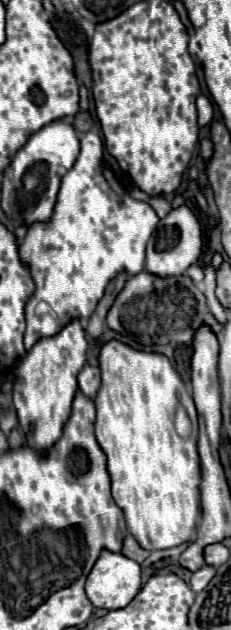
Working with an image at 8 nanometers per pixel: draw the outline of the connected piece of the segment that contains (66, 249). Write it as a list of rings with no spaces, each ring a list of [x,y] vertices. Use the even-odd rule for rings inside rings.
[[[88,131],[80,137],[80,155],[72,169],[62,177],[52,219],[48,223],[34,223],[20,245],[20,259],[30,269],[36,285],[26,303],[26,349],[32,349],[42,337],[56,335],[60,329],[58,323],[52,325],[52,319],[34,315],[40,299],[56,307],[76,307],[66,309],[66,313],[70,319],[80,319],[86,317],[86,309],[82,307],[96,307],[104,297],[106,285],[118,273],[128,273],[132,277],[144,269],[146,241],[160,217],[148,203],[128,195],[114,173],[104,167],[102,153],[104,147],[98,133]]]

